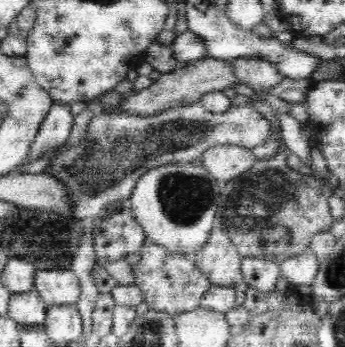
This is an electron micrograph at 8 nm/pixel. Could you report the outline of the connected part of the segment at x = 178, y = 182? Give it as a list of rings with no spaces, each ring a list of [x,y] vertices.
[[[181,162],[165,164],[145,172],[129,196],[125,208],[131,209],[141,224],[145,236],[169,252],[184,252],[192,256],[209,240],[216,224],[218,200],[222,182],[209,174],[201,164]]]

